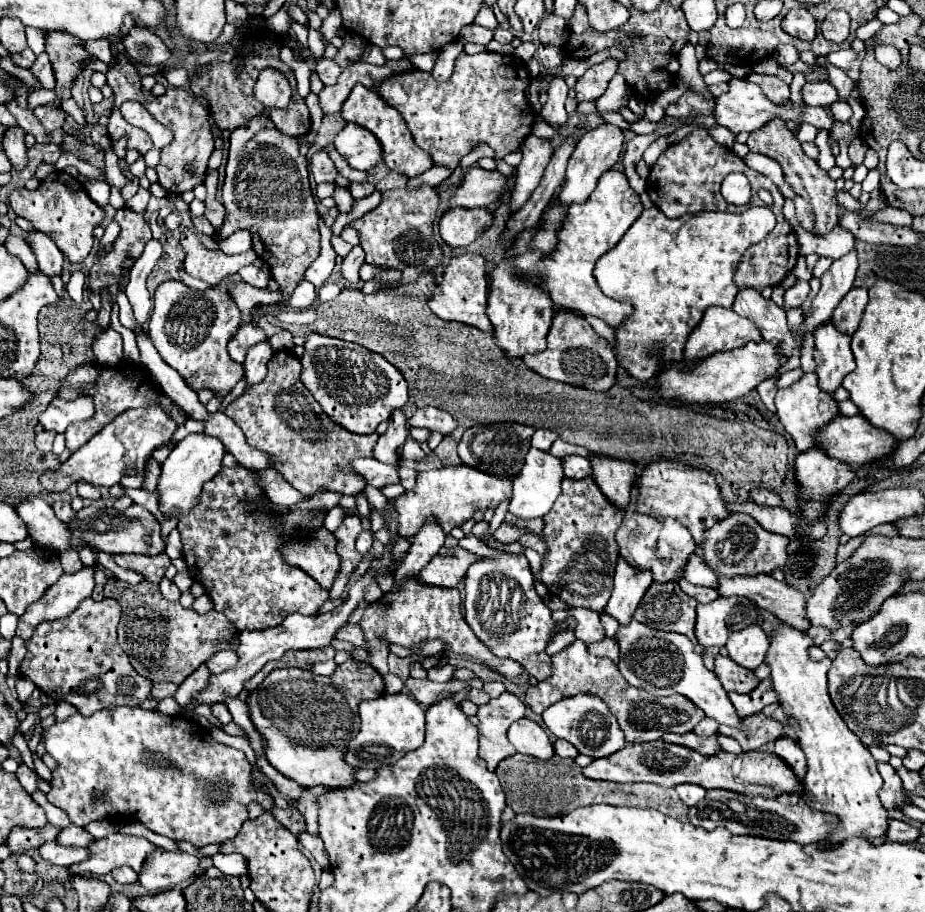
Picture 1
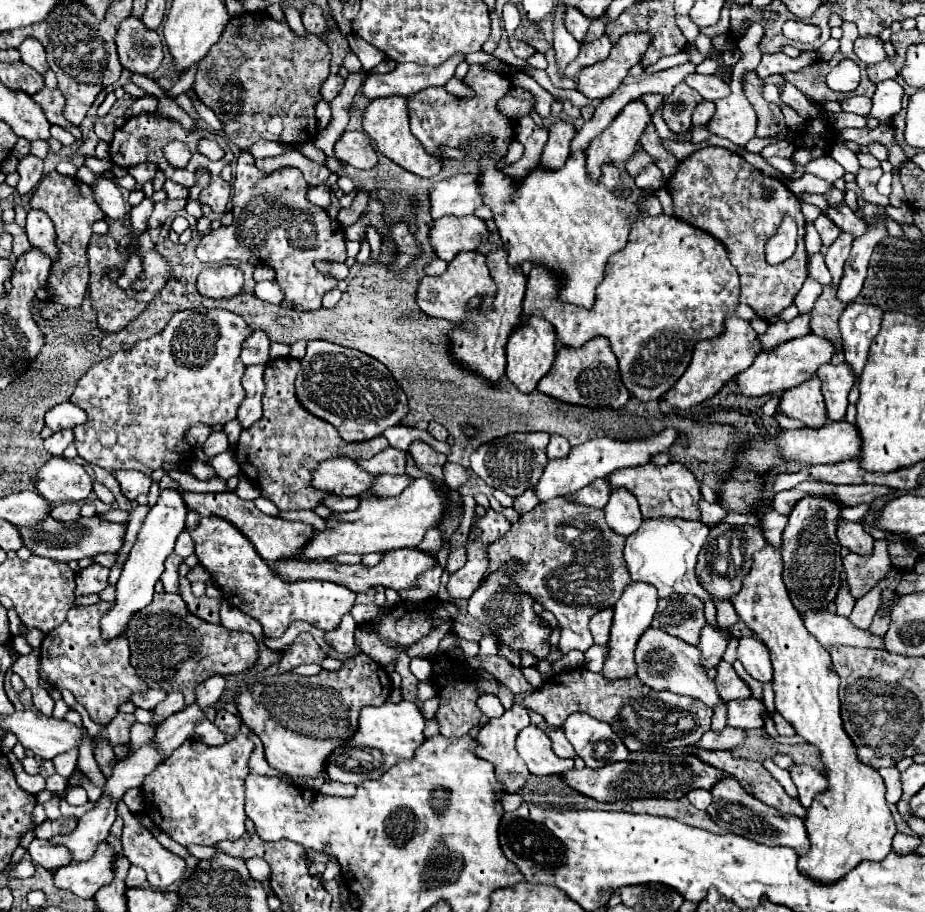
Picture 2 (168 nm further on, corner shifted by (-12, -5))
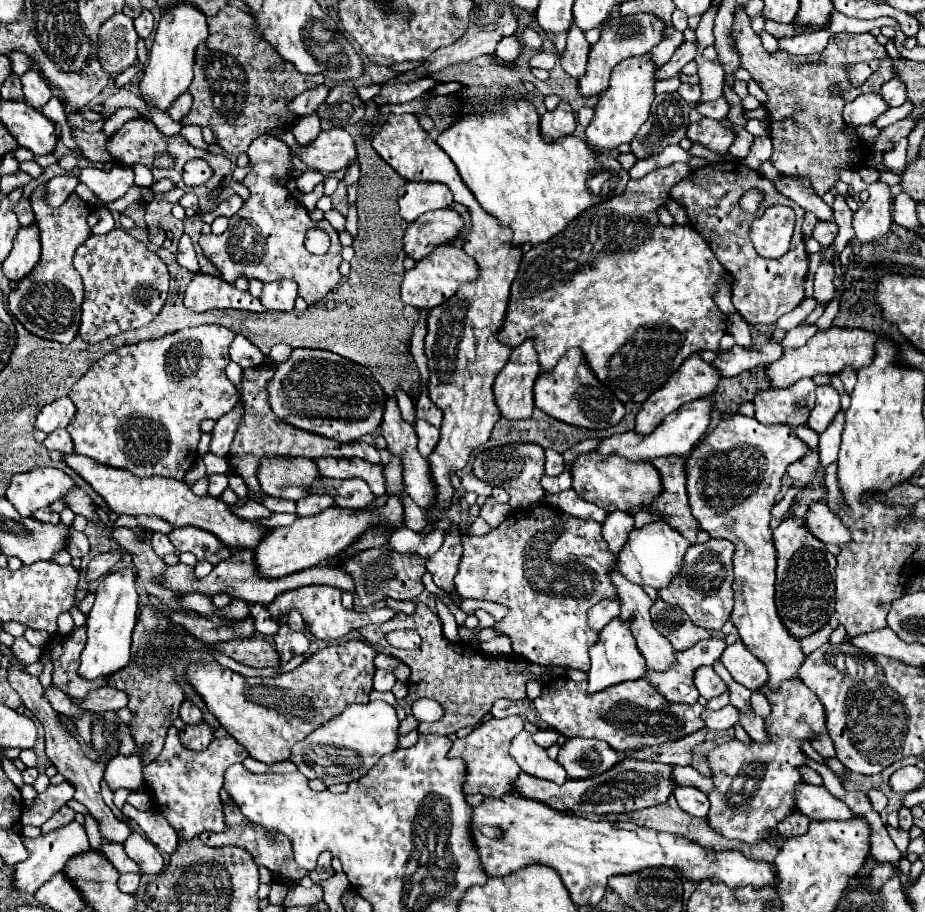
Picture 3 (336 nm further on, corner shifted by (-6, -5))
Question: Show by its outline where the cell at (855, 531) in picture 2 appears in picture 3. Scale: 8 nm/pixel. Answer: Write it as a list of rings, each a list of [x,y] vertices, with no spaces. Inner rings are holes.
[[[823,502],[813,504],[809,508],[809,512],[805,516],[805,524],[825,544],[845,546],[851,540],[849,528],[845,528],[845,524],[841,524],[841,518],[835,512],[831,512],[829,506]]]

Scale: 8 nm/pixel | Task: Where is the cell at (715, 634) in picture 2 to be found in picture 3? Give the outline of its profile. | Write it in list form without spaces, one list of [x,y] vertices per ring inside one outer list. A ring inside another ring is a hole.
[[[701,640],[693,648],[687,648],[683,652],[677,652],[677,662],[663,674],[659,672],[647,672],[647,678],[653,686],[659,688],[659,692],[669,702],[683,702],[683,704],[695,704],[699,698],[699,692],[693,684],[693,672],[699,666],[713,664],[725,646],[705,646],[707,640]]]

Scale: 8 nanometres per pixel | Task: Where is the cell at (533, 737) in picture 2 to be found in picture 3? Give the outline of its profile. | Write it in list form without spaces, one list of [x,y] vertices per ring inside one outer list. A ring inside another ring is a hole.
[[[527,730],[519,732],[513,738],[509,752],[515,758],[515,762],[521,766],[521,770],[529,776],[547,778],[557,784],[563,784],[567,778],[565,768],[561,768],[561,764],[557,764],[557,760],[551,760],[547,756],[547,750],[541,748],[539,744],[535,744]]]

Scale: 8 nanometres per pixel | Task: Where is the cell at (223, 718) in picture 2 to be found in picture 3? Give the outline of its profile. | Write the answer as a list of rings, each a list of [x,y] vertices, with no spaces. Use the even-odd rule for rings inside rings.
[[[199,722],[199,724],[191,724],[191,726],[185,726],[181,732],[181,742],[191,748],[191,750],[205,750],[211,740],[215,738],[215,728],[209,724],[209,722]]]

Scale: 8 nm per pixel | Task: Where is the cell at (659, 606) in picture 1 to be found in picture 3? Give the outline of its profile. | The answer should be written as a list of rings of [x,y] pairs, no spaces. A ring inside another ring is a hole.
[[[661,598],[651,606],[651,618],[653,626],[673,644],[675,650],[691,648],[699,640],[709,638],[709,630],[697,628],[679,606],[667,604]]]

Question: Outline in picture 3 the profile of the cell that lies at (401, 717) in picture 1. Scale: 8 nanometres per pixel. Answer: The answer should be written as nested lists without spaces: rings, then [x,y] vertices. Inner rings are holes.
[[[375,700],[369,704],[351,704],[347,706],[335,720],[329,720],[305,740],[297,742],[291,748],[291,760],[299,766],[299,772],[309,780],[321,780],[327,786],[331,784],[349,784],[365,776],[383,754],[391,754],[399,744],[399,718],[393,706],[383,700]],[[325,748],[337,748],[337,752],[325,752]],[[339,748],[353,750],[355,754],[341,754]]]

